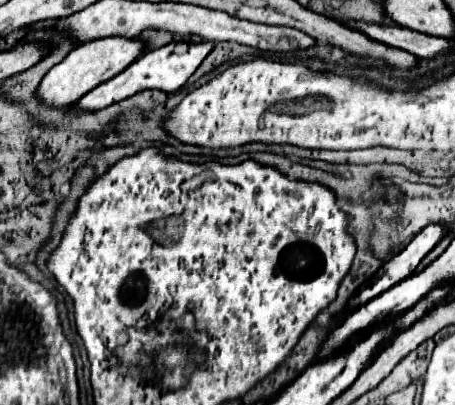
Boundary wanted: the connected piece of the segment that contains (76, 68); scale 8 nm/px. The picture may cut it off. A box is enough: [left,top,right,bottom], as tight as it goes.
[36,36,144,108]

